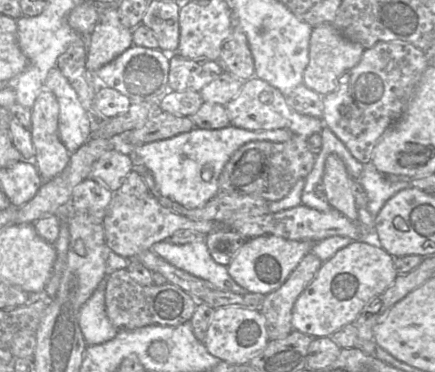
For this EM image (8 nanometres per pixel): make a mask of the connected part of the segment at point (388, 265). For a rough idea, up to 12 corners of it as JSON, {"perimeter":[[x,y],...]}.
{"perimeter":[[352,241],[295,301],[293,330],[330,337],[391,286],[394,257]]}

